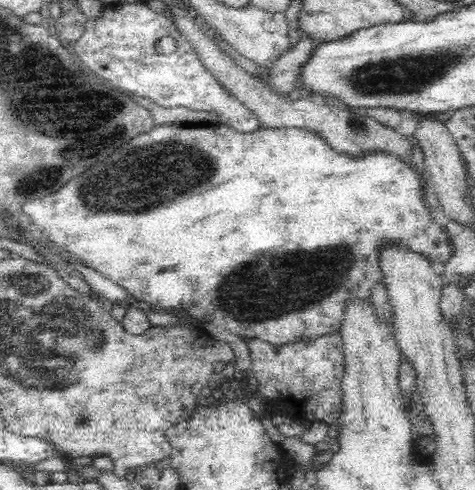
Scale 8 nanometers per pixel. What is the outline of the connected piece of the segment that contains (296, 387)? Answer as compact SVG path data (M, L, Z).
M340 330L322 334L314 339L302 336L280 345L269 344L258 338L245 338L244 341L249 347L249 355L253 362L248 380L251 384L257 385L258 392L255 396L265 397L266 404L273 414L283 415L291 422L341 419L344 416L345 400L343 400L342 381L345 377L345 357Z

